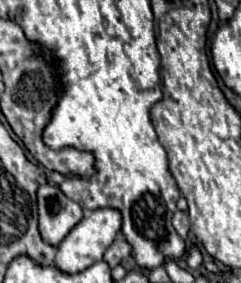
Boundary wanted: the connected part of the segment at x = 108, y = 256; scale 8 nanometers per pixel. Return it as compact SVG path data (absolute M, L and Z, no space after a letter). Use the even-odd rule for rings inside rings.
M118 235L116 241L106 249L104 261L106 261L110 267L116 267L116 265L122 263L128 255L130 255L130 243L126 243L126 239L122 239L122 235Z

